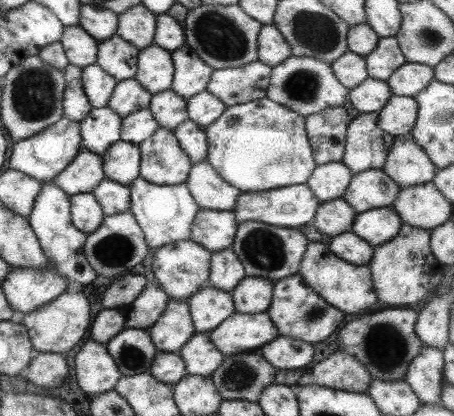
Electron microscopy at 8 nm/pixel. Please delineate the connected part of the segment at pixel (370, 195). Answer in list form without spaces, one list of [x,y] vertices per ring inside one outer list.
[[[367,169],[353,174],[341,198],[358,214],[391,206],[399,188],[382,170]]]

